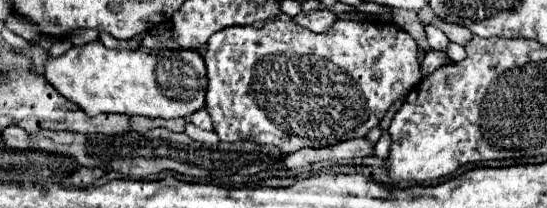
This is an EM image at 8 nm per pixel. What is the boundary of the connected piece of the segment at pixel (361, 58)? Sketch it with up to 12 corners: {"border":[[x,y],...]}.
{"border":[[394,24],[210,36],[220,140],[366,136],[420,82]]}

